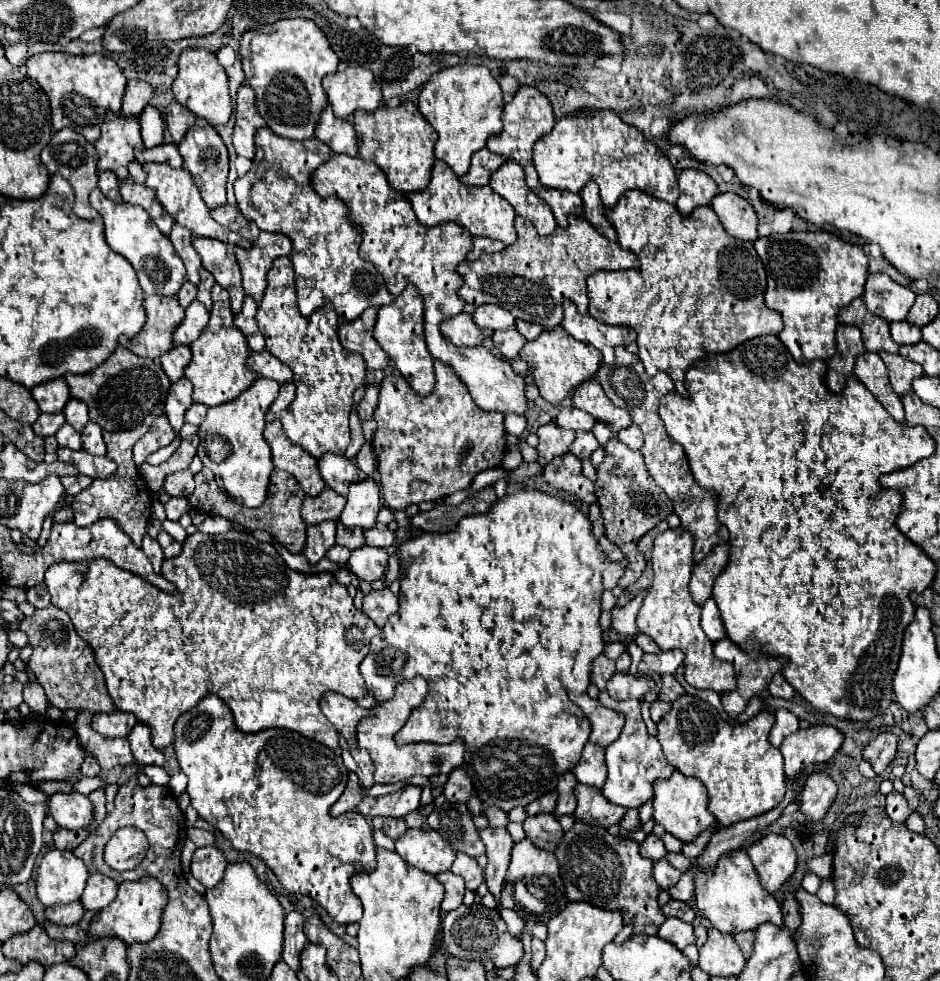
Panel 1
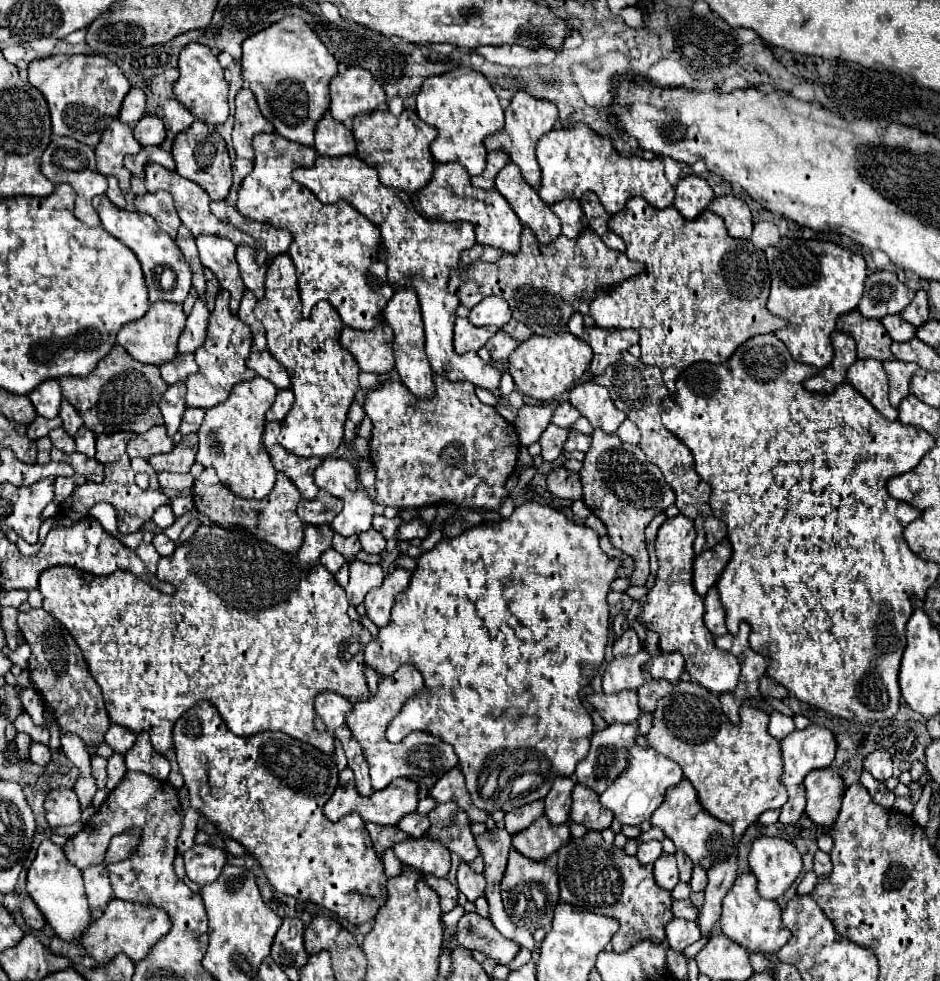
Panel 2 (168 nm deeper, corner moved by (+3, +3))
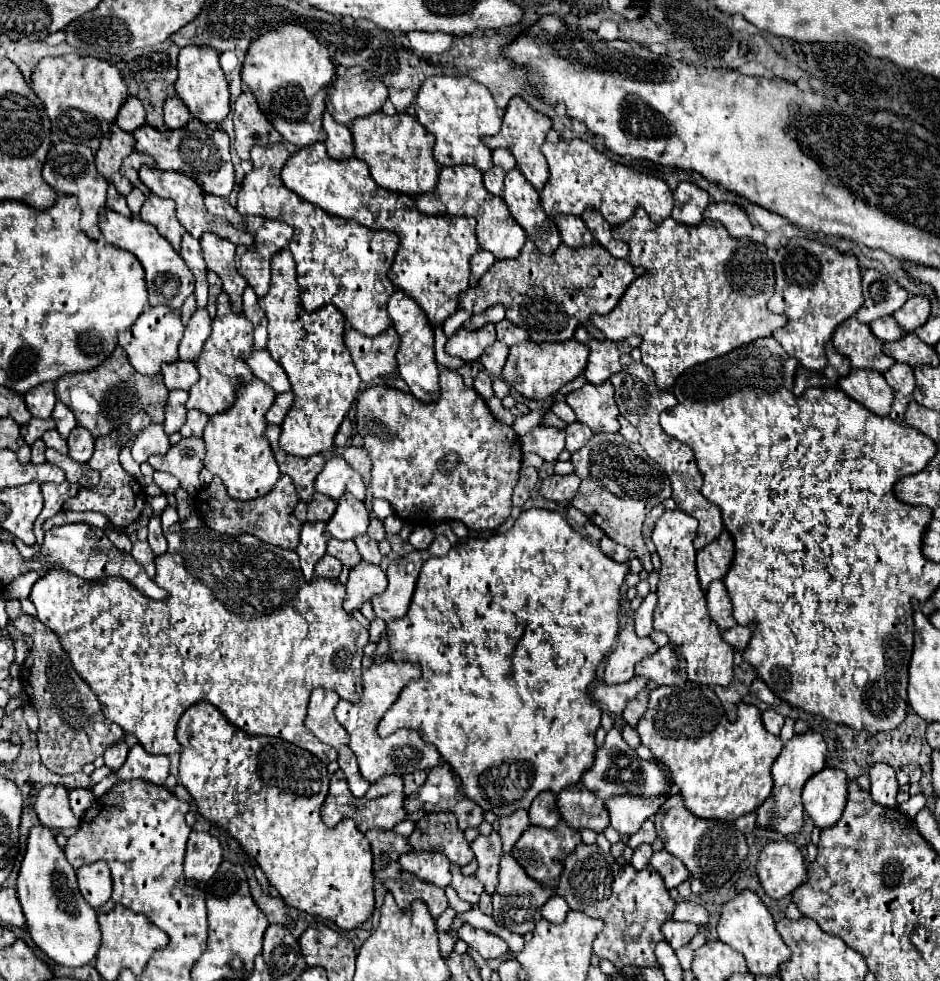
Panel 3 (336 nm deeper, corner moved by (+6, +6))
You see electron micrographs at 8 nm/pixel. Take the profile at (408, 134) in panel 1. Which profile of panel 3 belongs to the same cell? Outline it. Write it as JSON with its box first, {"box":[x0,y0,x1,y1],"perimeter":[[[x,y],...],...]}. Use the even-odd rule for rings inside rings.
{"box":[351,112,439,196],"perimeter":[[[375,112],[353,120],[351,134],[355,140],[355,158],[359,156],[363,162],[367,162],[369,172],[379,186],[407,196],[419,196],[435,188],[439,174],[439,164],[433,158],[435,136],[423,130],[415,116],[387,116],[383,112]]]}

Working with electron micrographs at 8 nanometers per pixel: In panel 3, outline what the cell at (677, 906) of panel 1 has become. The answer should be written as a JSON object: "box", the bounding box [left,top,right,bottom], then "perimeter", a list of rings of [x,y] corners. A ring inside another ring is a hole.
{"box":[673,900,707,924],"perimeter":[[[681,900],[681,902],[677,902],[673,918],[693,922],[693,924],[707,924],[707,910],[695,902]]]}

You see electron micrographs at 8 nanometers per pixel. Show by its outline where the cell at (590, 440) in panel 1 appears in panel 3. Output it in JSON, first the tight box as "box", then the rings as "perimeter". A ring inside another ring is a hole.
{"box":[565,422,593,452],"perimeter":[[[573,422],[573,424],[569,424],[565,432],[567,432],[565,448],[567,448],[569,452],[575,452],[575,450],[583,448],[583,446],[589,442],[589,438],[593,436],[593,432],[591,432],[585,424],[581,424],[581,422]]]}

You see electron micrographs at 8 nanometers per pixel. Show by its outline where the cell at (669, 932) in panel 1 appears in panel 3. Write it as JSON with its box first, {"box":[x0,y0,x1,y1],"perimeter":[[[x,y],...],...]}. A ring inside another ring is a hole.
{"box":[661,920,697,950],"perimeter":[[[667,920],[667,922],[661,926],[661,932],[663,932],[665,940],[673,946],[673,950],[679,950],[681,946],[689,944],[691,938],[697,934],[697,924]]]}

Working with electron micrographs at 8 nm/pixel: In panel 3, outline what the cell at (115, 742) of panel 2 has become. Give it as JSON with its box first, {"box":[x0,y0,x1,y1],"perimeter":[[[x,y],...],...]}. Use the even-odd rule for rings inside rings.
{"box":[105,742,129,770],"perimeter":[[[117,742],[117,744],[111,744],[105,752],[105,766],[117,770],[119,766],[123,766],[125,758],[127,758],[127,752],[129,752],[129,746],[127,742]]]}

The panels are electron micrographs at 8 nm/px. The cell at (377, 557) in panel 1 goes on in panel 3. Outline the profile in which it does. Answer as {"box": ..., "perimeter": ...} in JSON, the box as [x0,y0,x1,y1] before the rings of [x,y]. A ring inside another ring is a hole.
{"box":[343,562,387,612],"perimeter":[[[359,562],[351,568],[349,580],[347,580],[347,596],[343,602],[343,608],[347,612],[359,610],[365,600],[371,600],[373,594],[379,594],[387,588],[385,572],[369,562]]]}

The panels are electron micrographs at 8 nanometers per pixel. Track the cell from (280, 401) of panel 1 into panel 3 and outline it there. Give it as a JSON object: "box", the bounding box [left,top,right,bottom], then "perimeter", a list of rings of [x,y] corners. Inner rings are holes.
{"box":[265,392,293,424],"perimeter":[[[293,392],[277,394],[277,398],[275,398],[273,406],[269,408],[269,412],[267,412],[267,416],[265,416],[265,418],[267,418],[267,422],[281,424],[281,422],[283,422],[283,418],[285,418],[285,414],[289,412],[291,404],[293,404]]]}

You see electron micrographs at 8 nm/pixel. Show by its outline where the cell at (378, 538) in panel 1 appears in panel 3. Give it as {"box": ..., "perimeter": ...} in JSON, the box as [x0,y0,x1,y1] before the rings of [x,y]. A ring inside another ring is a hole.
{"box":[355,534,381,564],"perimeter":[[[367,534],[357,536],[357,538],[355,538],[355,544],[357,544],[359,554],[361,554],[363,560],[367,560],[367,562],[371,562],[371,564],[379,564],[379,562],[381,562],[381,552],[379,552],[379,548],[377,548],[377,542],[371,540]]]}

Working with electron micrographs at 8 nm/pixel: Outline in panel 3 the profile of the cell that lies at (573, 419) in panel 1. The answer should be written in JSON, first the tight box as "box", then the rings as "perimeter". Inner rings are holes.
{"box":[551,402,575,424],"perimeter":[[[555,402],[555,404],[551,406],[551,410],[553,410],[561,420],[565,420],[567,424],[575,422],[575,412],[567,406],[567,402]]]}

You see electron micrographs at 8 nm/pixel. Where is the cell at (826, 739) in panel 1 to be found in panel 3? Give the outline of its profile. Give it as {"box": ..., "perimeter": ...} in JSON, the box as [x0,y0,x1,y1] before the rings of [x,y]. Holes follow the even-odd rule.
{"box":[757,730,827,834],"perimeter":[[[807,730],[805,734],[795,734],[781,750],[773,764],[773,778],[775,778],[775,790],[771,792],[771,798],[763,802],[757,810],[757,824],[767,826],[771,830],[777,830],[781,834],[793,834],[799,832],[803,826],[803,802],[801,802],[801,790],[803,784],[819,770],[825,768],[825,756],[827,756],[827,744],[819,732]]]}

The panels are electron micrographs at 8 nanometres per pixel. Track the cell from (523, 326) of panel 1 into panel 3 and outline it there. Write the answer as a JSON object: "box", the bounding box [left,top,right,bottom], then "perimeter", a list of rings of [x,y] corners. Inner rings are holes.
{"box":[495,320,529,346],"perimeter":[[[501,320],[499,324],[495,324],[495,328],[497,328],[497,340],[507,344],[507,346],[525,342],[529,338],[529,334],[521,326],[517,326],[517,324],[509,322],[509,320]]]}

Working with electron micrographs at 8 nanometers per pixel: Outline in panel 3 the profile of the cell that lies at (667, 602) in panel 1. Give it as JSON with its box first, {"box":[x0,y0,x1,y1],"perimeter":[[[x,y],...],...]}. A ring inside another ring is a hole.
{"box":[653,508,733,686],"perimeter":[[[679,508],[667,510],[653,528],[653,544],[661,558],[657,606],[653,612],[653,630],[669,636],[673,650],[687,660],[689,680],[705,686],[729,686],[733,680],[733,648],[723,642],[719,628],[711,622],[705,606],[705,592],[699,588],[693,538],[697,532],[695,518],[687,516]]]}

